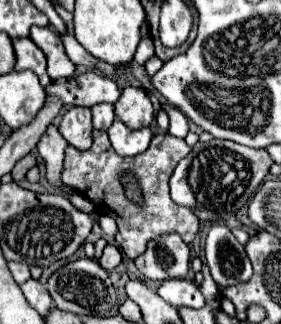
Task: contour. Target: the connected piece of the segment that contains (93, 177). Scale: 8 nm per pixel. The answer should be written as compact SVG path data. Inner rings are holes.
M96 130L92 148L88 148L84 152L76 150L74 146L66 148L62 182L66 186L70 186L72 190L76 190L78 194L82 194L86 200L90 200L100 214L108 214L116 220L116 224L118 224L116 242L118 242L118 246L122 246L122 250L128 254L128 258L134 260L146 250L148 242L158 240L162 234L174 232L186 244L190 244L194 240L194 236L198 234L200 222L198 222L196 214L192 214L190 208L174 204L170 198L170 190L168 190L168 180L170 180L174 168L188 152L190 152L190 146L182 138L174 138L170 134L158 134L158 136L152 136L152 144L148 146L146 152L124 160L110 146L108 134L102 130ZM124 172L134 174L134 178L138 180L138 188L144 196L142 202L134 204L132 200L128 200L124 186L120 182Z

